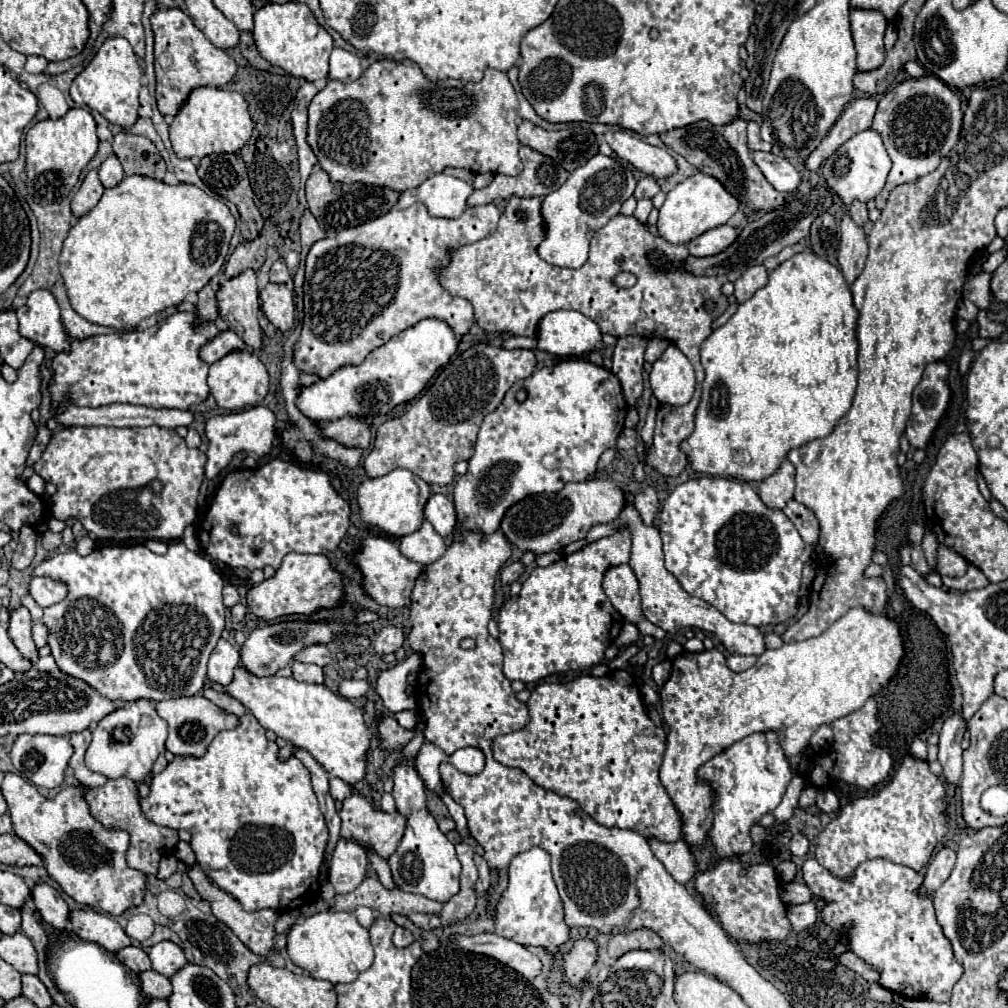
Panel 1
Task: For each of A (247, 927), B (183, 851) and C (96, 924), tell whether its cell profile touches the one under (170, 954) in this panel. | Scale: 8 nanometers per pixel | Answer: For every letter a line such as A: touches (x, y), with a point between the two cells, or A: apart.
A: apart
B: apart
C: apart

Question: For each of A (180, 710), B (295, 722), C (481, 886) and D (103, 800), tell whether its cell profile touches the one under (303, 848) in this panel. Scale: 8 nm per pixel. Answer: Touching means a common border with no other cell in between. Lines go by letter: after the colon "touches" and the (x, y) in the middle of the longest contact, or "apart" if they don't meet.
A: touches (209, 742)
B: touches (257, 720)
C: apart
D: touches (150, 821)

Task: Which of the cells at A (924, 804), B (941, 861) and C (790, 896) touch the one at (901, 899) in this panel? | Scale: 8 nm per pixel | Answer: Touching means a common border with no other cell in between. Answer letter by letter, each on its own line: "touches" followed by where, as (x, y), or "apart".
A: touches (861, 863)
B: touches (918, 887)
C: touches (808, 886)

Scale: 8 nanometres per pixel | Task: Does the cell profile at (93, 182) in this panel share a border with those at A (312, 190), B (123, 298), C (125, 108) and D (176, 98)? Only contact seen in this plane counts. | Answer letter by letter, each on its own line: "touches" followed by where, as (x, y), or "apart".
A: apart
B: touches (93, 206)
C: apart
D: apart

